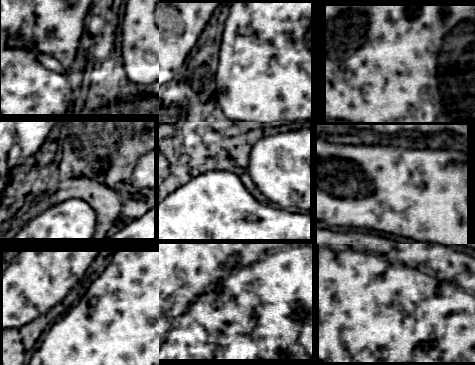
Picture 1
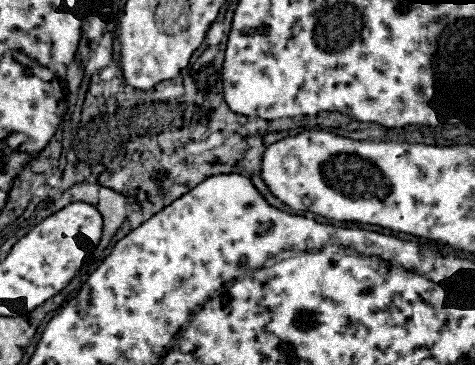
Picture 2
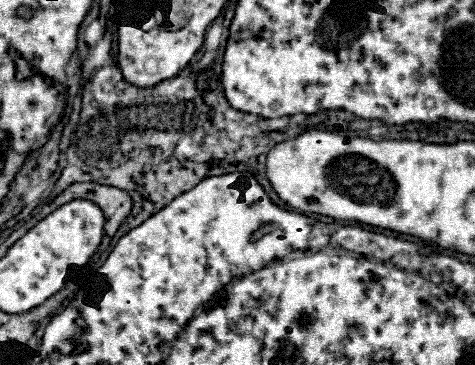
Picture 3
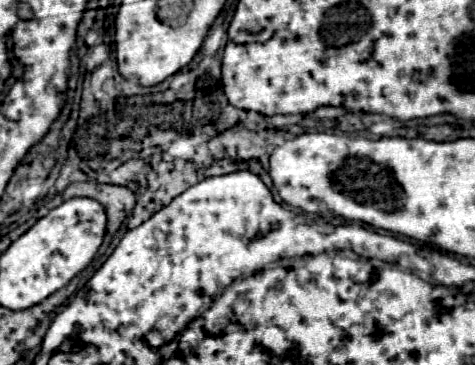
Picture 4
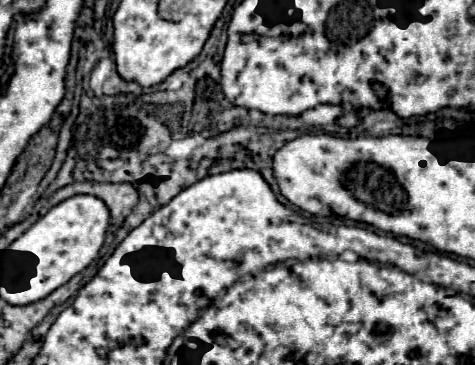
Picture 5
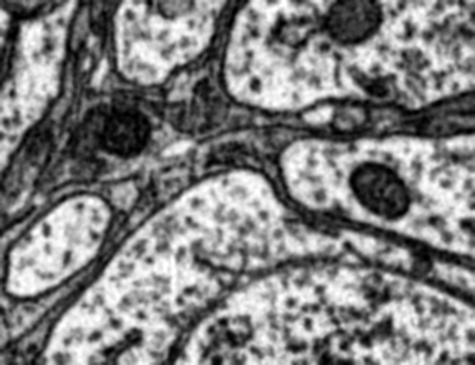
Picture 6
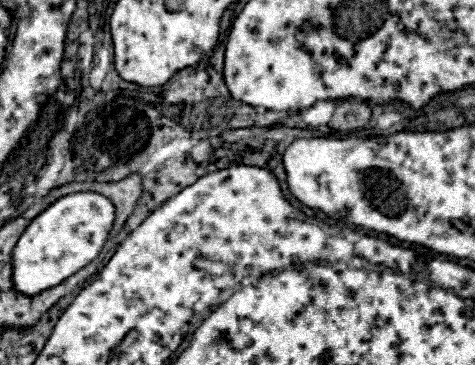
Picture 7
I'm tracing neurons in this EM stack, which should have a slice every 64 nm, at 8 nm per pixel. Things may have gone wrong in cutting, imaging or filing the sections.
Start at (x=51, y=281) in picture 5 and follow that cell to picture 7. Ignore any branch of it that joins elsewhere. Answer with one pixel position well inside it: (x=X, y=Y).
(x=69, y=235)

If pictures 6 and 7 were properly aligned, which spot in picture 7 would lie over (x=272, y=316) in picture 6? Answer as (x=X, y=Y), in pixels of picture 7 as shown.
(x=272, y=316)

